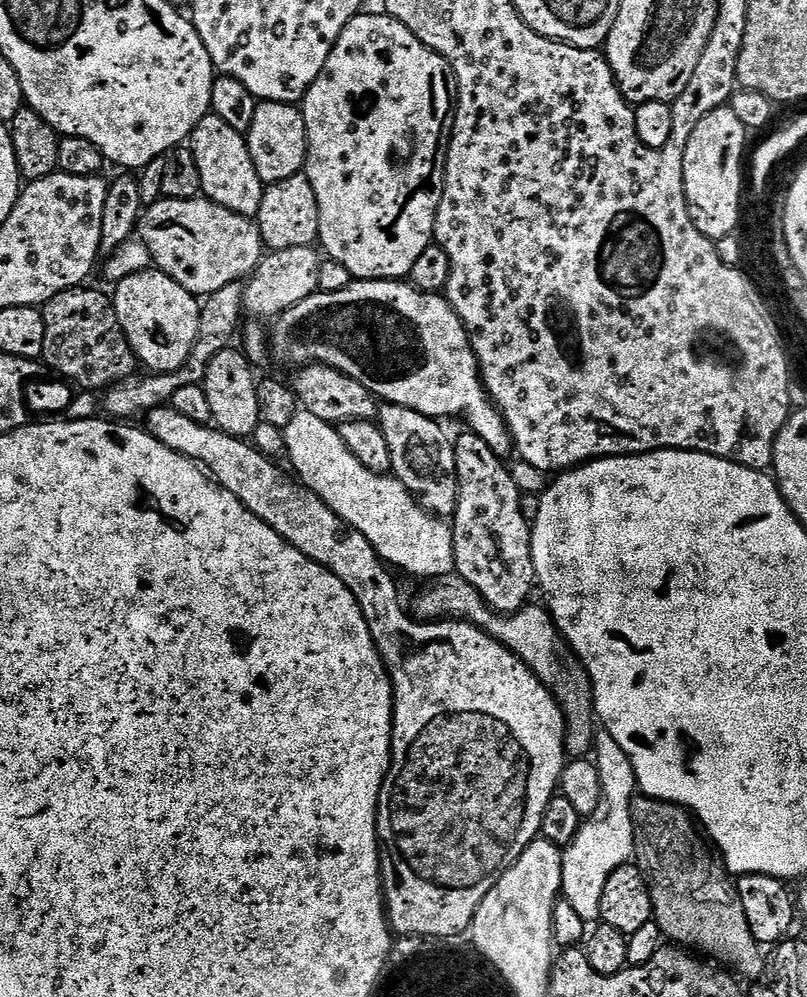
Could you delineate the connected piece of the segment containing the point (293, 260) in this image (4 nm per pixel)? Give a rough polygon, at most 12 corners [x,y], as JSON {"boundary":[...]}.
{"boundary":[[315,247],[269,251],[243,311],[279,317],[319,288]]}

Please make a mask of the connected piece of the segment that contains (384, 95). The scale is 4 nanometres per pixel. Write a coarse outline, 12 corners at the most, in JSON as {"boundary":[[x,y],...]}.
{"boundary":[[361,14],[303,98],[318,244],[404,280],[433,243],[456,75]]}

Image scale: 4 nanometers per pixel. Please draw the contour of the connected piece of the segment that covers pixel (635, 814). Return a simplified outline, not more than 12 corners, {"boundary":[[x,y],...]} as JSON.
{"boundary":[[632,806],[634,860],[673,945],[766,972],[736,880],[687,808]]}

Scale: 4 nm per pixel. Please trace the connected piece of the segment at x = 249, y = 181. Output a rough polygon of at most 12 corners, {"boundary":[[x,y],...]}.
{"boundary":[[203,116],[190,147],[201,193],[254,218],[266,185],[245,133]]}

